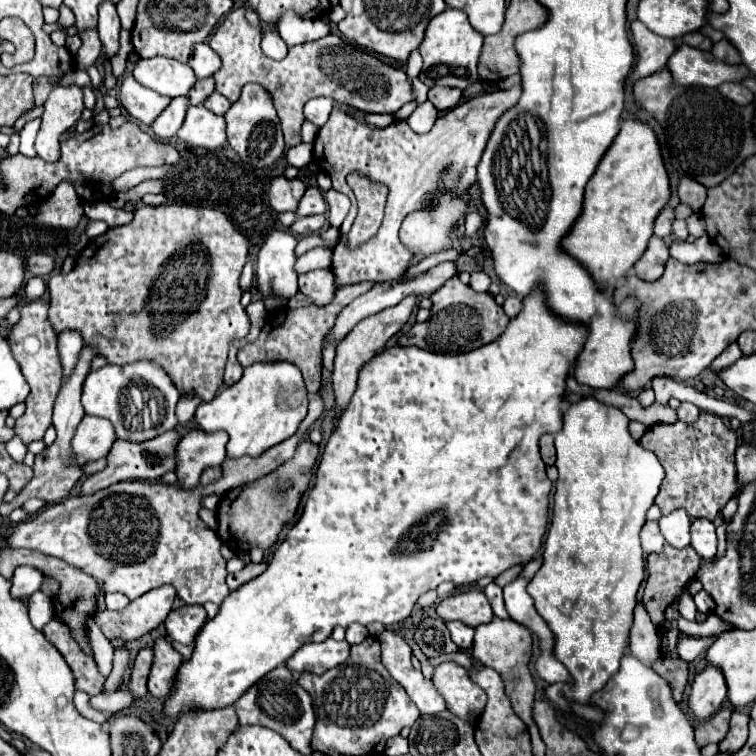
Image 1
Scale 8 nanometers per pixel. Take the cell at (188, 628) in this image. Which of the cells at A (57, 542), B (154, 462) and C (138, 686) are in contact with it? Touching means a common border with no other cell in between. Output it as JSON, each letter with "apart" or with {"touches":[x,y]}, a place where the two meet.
{"A":{"touches":[194,603]},"B":"apart","C":"apart"}

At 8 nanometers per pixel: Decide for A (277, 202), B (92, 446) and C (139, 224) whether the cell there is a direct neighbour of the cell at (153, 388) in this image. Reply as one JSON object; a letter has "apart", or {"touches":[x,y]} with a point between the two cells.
{"A":"apart","B":{"touches":[107,420]},"C":{"touches":[153,362]}}

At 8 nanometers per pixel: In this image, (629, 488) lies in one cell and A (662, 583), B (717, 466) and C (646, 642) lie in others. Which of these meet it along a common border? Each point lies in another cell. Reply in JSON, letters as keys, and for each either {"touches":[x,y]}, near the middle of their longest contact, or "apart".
{"A":{"touches":[644,567]},"B":{"touches":[660,465]},"C":{"touches":[631,627]}}

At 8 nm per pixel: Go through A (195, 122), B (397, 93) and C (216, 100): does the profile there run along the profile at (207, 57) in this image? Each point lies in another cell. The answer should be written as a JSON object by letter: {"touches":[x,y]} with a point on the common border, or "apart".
{"A":"apart","B":{"touches":[217,54]},"C":"apart"}

